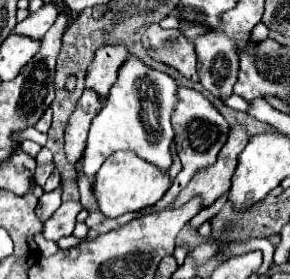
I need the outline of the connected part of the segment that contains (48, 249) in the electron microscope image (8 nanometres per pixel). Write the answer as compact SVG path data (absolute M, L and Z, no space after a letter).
M37 233L33 239L35 239L35 243L37 243L37 247L39 247L39 251L41 251L41 255L43 255L43 257L51 257L53 253L57 253L57 251L59 251L57 243L47 241L41 233Z

